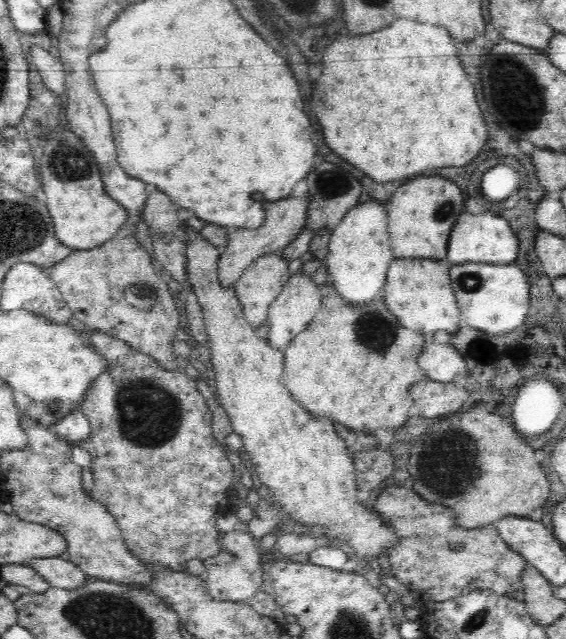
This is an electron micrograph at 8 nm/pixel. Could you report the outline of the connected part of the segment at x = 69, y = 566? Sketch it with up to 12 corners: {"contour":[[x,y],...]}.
{"contour":[[31,559],[53,587],[79,589],[90,579],[70,559]]}

